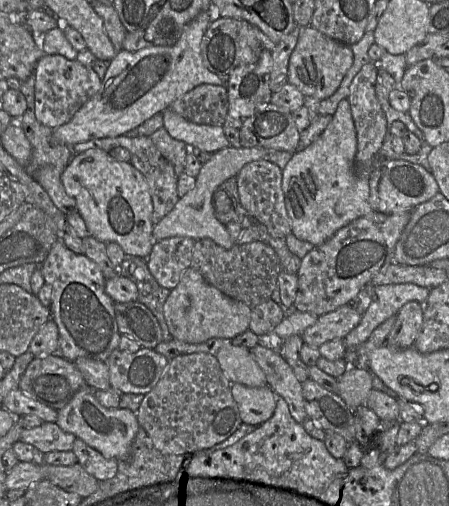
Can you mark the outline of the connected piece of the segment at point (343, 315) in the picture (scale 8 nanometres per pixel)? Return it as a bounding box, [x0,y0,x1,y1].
[301,305,362,347]

